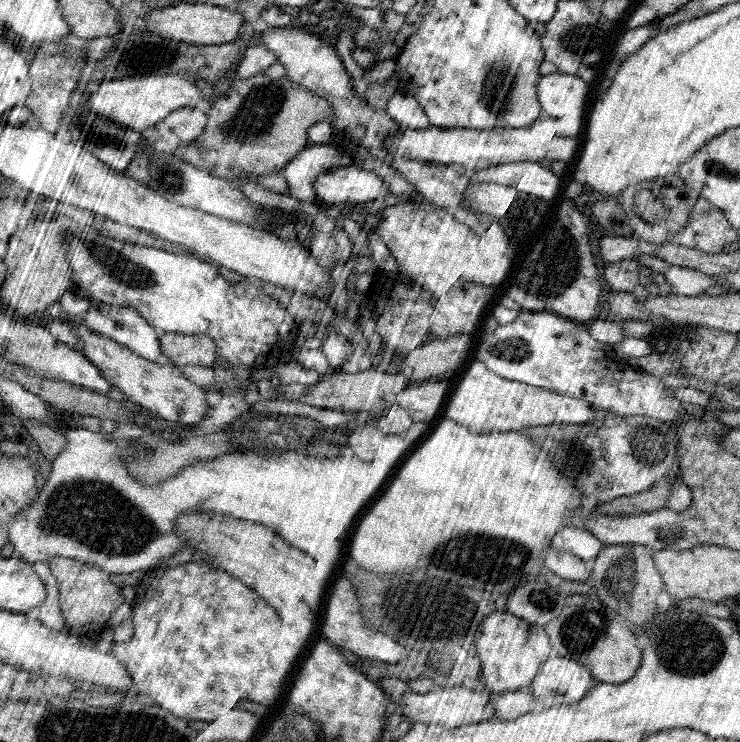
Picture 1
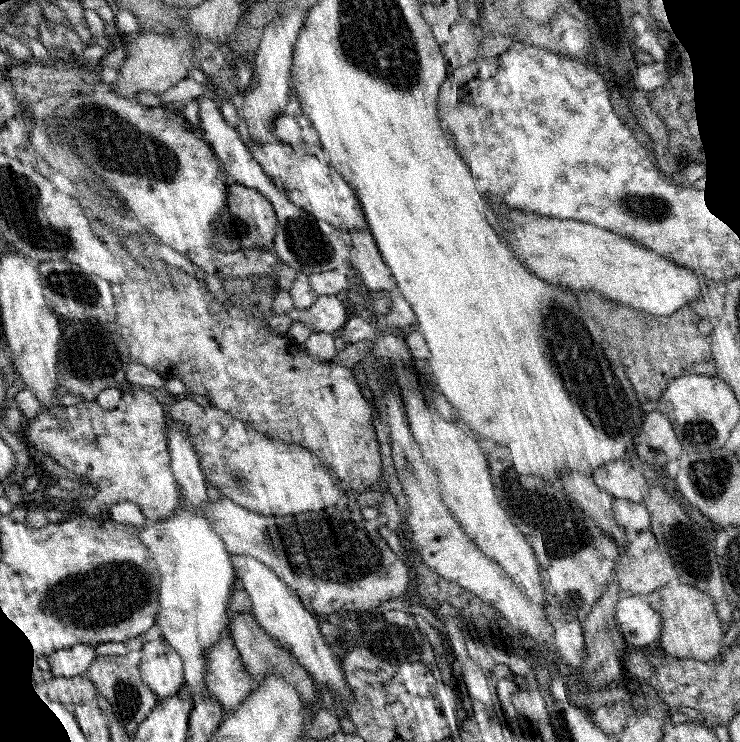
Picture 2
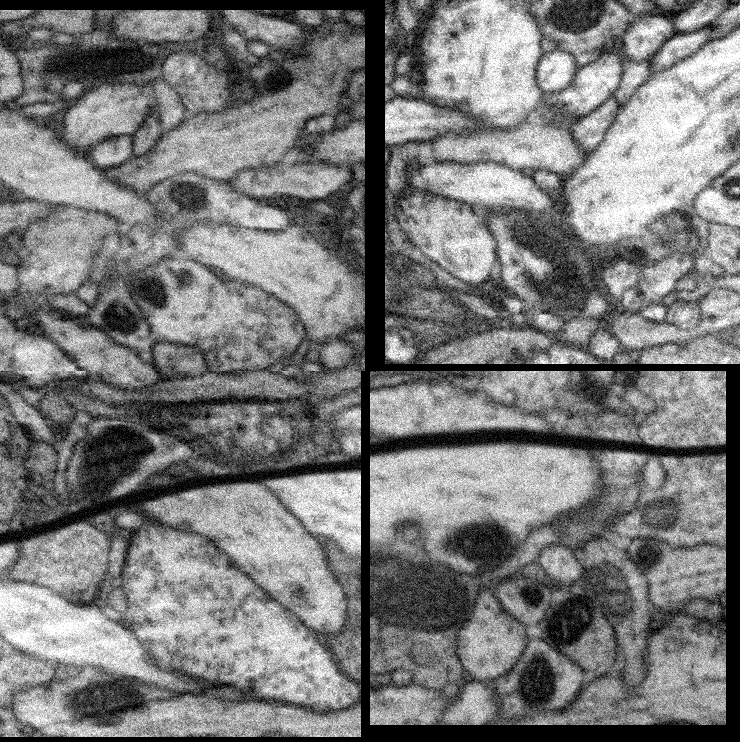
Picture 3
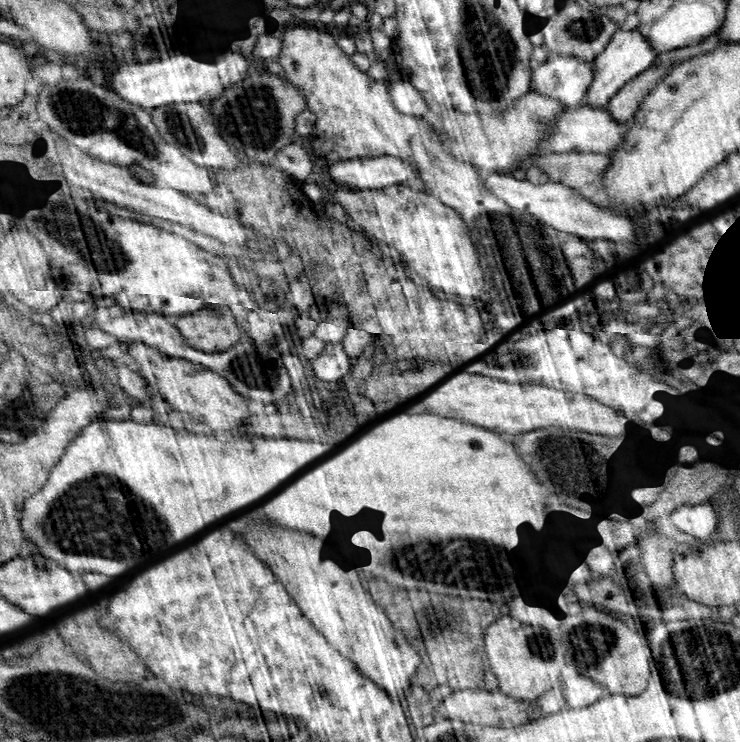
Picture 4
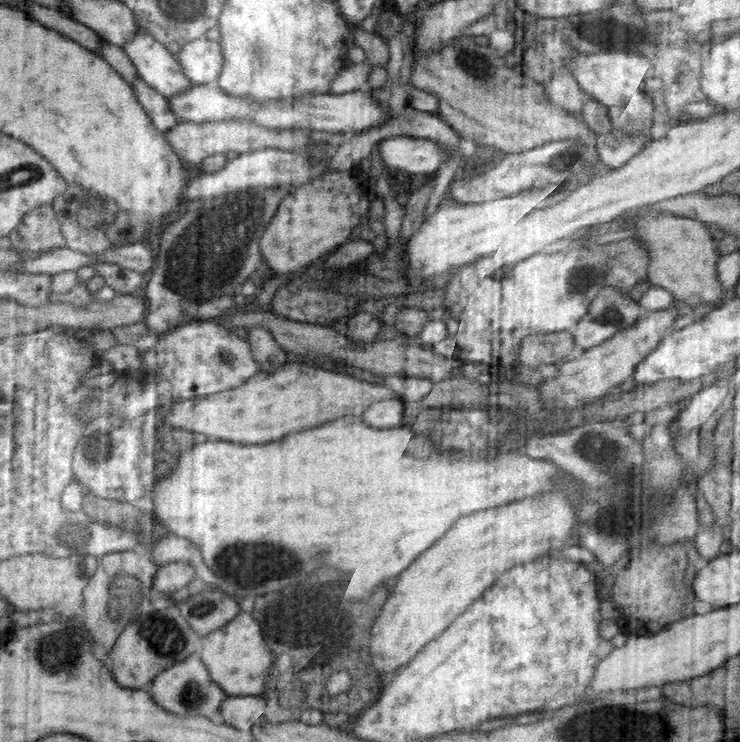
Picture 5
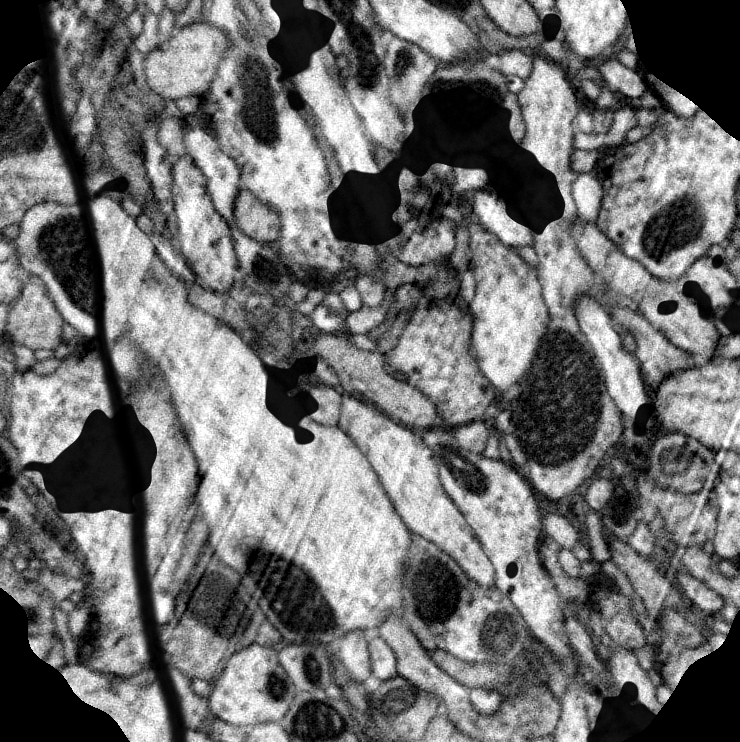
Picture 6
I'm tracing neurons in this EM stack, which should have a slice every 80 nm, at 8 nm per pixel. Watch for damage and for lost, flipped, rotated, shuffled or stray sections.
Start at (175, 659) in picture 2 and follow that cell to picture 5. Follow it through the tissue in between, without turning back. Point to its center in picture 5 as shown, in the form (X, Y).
(202, 61)

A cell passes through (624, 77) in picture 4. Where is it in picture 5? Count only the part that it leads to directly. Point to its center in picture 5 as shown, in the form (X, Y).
(158, 67)

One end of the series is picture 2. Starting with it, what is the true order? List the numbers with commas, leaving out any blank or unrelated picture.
2, 4, 6, 1, 5, 3

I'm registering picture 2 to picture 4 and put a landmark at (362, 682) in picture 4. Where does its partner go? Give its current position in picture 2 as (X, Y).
(661, 249)

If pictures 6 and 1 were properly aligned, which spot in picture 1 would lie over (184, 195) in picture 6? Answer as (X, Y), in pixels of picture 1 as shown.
(126, 376)

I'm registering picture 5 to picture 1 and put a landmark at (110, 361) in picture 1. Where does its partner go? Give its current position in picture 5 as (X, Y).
(622, 356)

